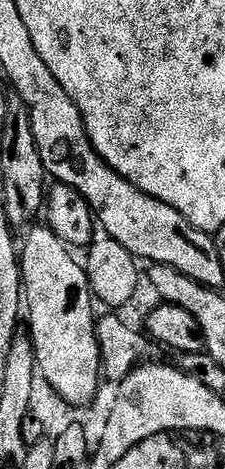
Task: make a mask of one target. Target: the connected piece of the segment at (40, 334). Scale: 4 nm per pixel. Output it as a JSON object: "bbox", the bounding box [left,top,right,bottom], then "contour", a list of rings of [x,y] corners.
{"bbox":[20,224,103,406],"contour":[[[45,224],[35,225],[26,243],[20,246],[22,289],[24,291],[24,310],[30,313],[28,337],[34,343],[36,370],[46,377],[46,382],[70,406],[82,406],[98,394],[98,378],[103,377],[102,361],[98,337],[94,331],[96,325],[95,303],[92,301],[90,281],[85,265],[73,258],[71,247],[67,246],[51,232]]]}

